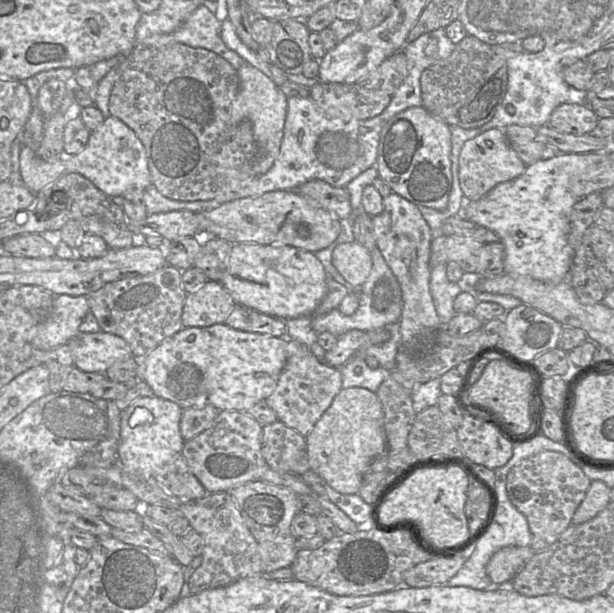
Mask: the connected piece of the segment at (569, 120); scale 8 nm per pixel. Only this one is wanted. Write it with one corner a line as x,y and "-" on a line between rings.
567,102
554,109
548,124
561,133
584,135
592,132
598,120
591,109

